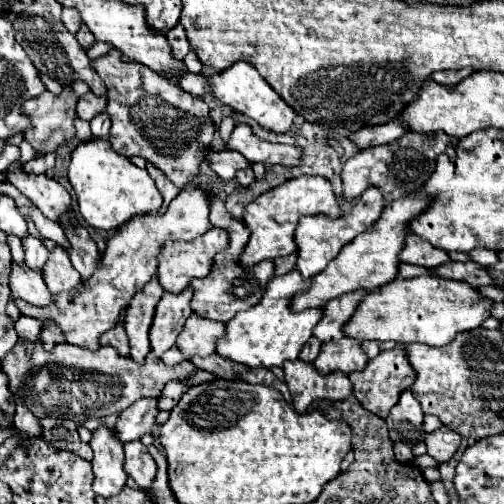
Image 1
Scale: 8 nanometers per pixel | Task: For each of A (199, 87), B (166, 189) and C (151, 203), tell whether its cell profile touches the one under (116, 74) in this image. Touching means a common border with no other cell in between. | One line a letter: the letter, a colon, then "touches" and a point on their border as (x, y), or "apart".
A: touches (186, 91)
B: touches (164, 173)
C: touches (116, 151)

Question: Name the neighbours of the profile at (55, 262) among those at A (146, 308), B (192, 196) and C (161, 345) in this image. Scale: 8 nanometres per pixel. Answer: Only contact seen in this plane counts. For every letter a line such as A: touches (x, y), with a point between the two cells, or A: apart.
A: apart
B: touches (69, 290)
C: apart

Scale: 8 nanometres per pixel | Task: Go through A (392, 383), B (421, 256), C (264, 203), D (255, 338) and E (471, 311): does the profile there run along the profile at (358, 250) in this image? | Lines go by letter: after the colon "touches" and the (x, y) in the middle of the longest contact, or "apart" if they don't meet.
A: apart
B: touches (402, 247)
C: apart
D: touches (297, 294)
E: touches (384, 285)

